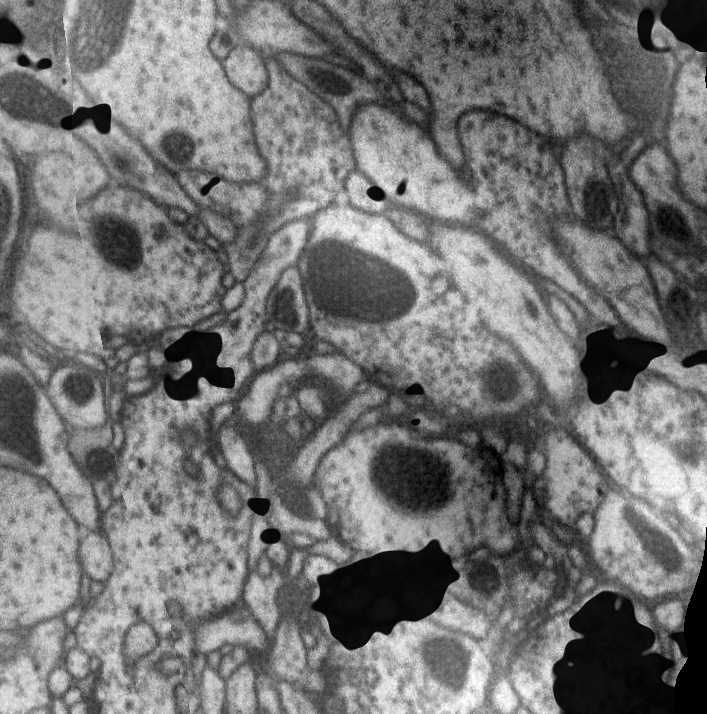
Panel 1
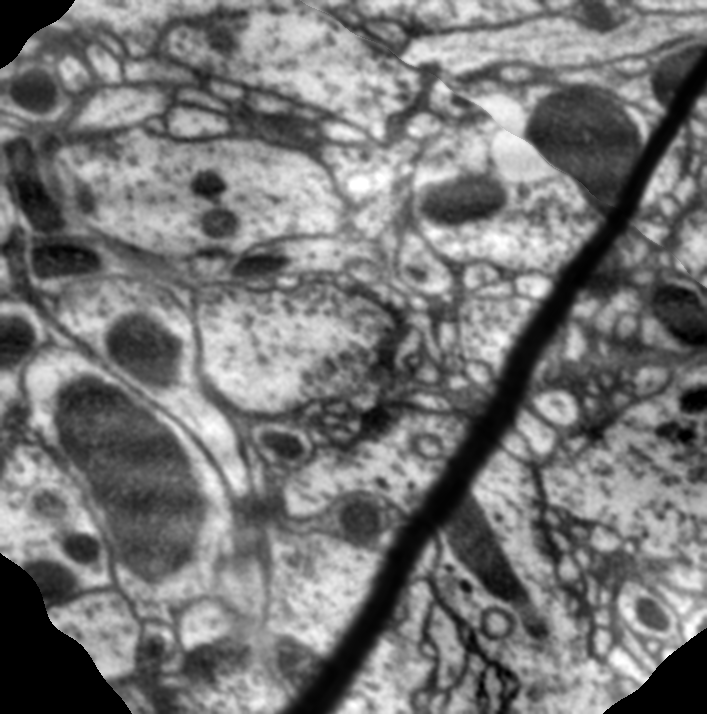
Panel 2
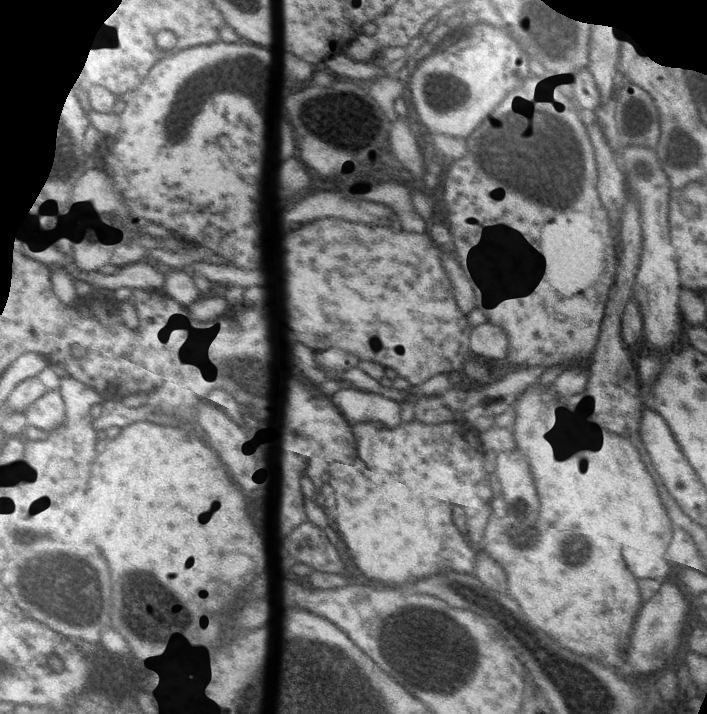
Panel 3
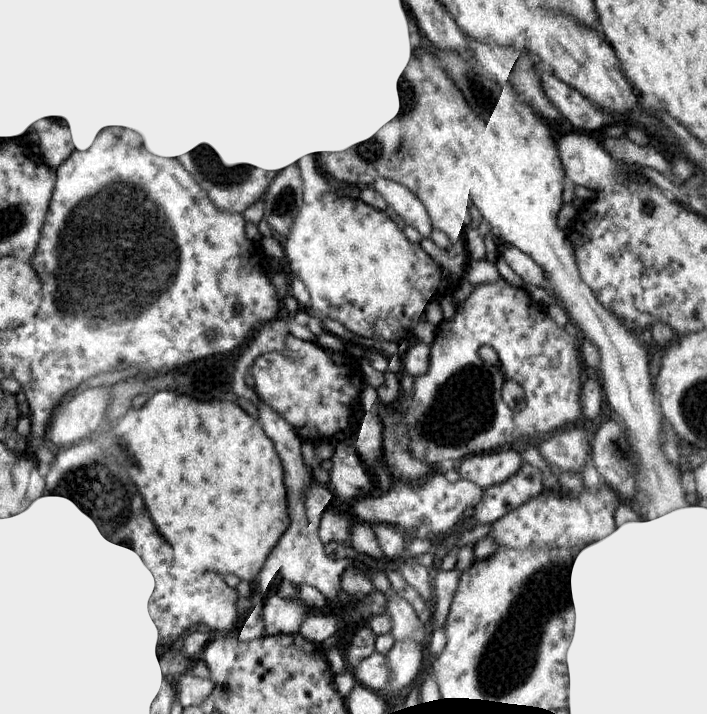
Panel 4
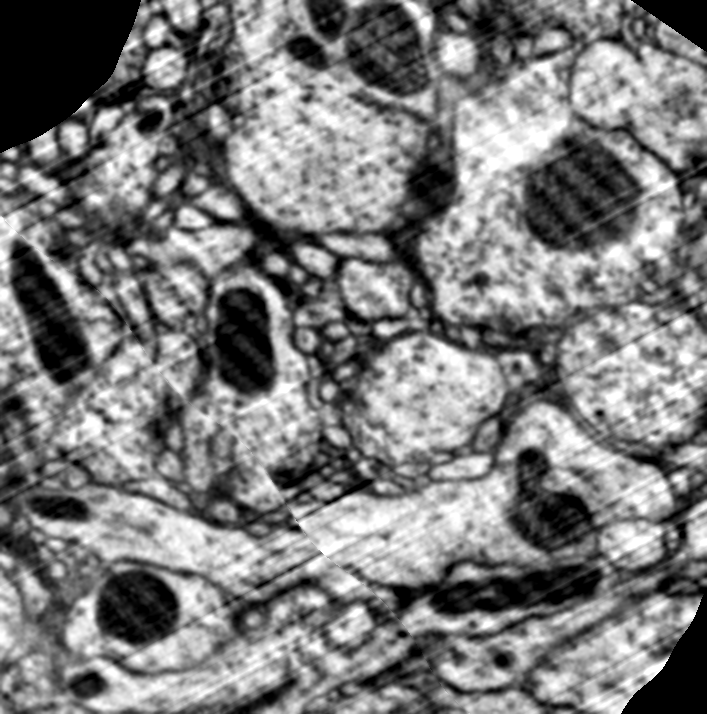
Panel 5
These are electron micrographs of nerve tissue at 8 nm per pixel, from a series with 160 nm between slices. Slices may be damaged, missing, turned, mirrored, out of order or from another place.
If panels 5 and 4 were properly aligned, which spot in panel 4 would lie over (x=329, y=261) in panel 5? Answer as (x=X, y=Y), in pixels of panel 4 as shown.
(x=308, y=429)

